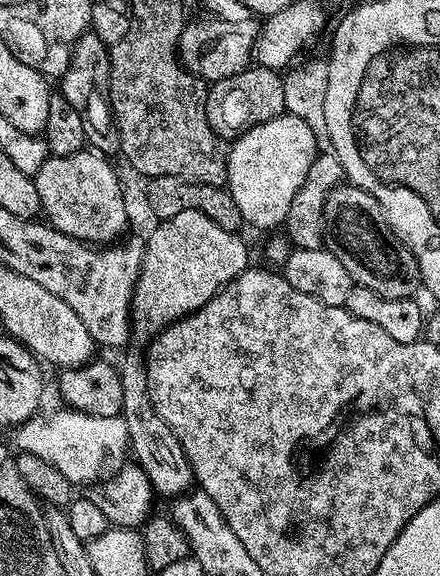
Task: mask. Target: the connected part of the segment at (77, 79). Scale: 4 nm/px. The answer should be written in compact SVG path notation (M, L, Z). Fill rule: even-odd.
M89 29L73 45L67 72L61 77L61 94L77 113L81 113L81 125L85 125L85 137L95 151L106 157L119 151L119 131L111 115L111 101L107 98L107 86L111 76L111 53L109 45L101 41Z

